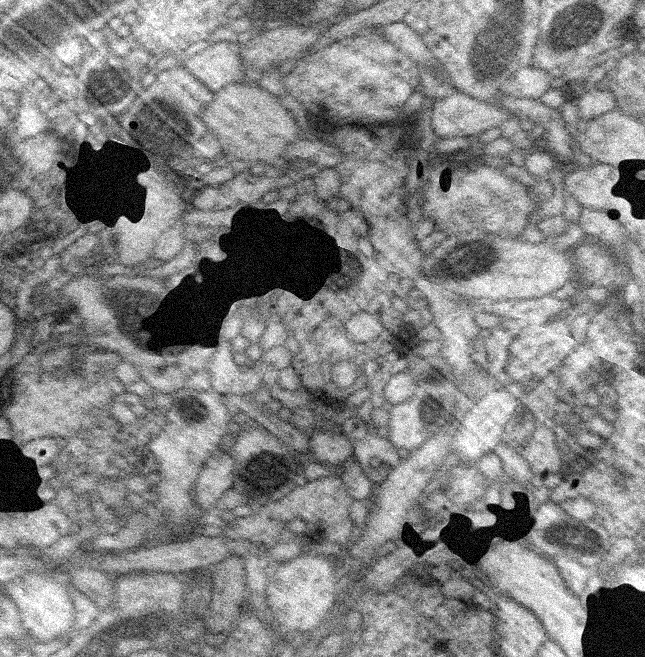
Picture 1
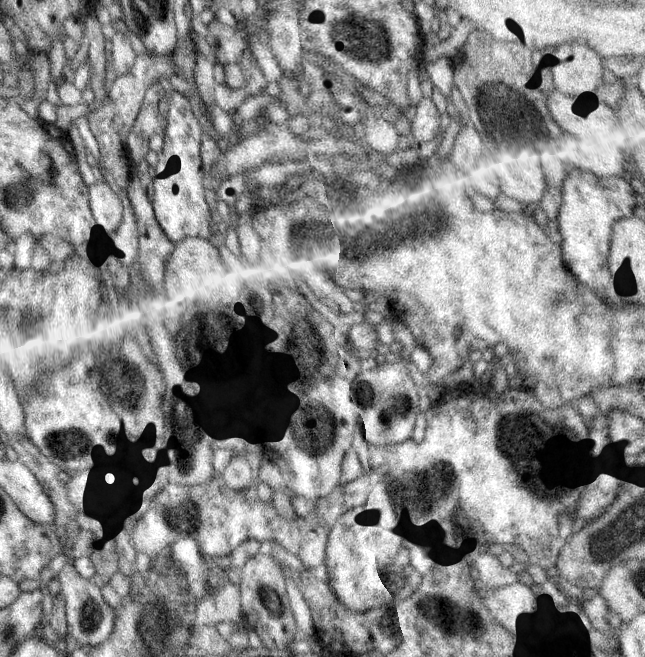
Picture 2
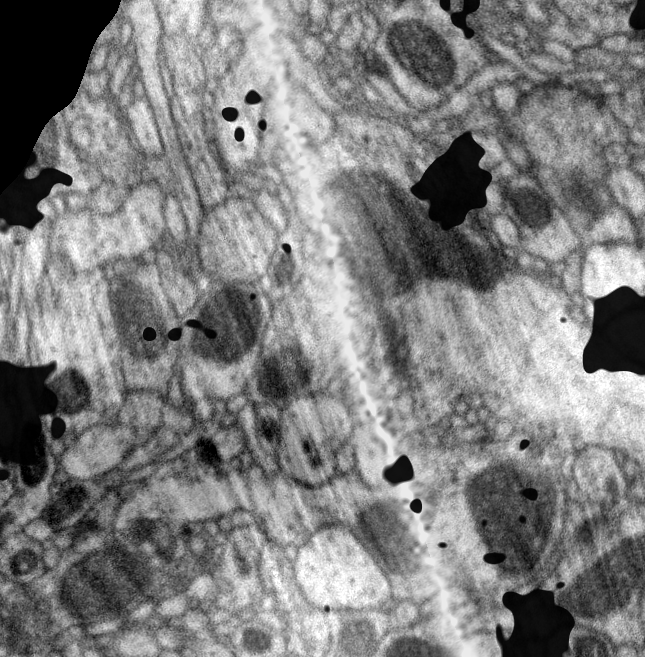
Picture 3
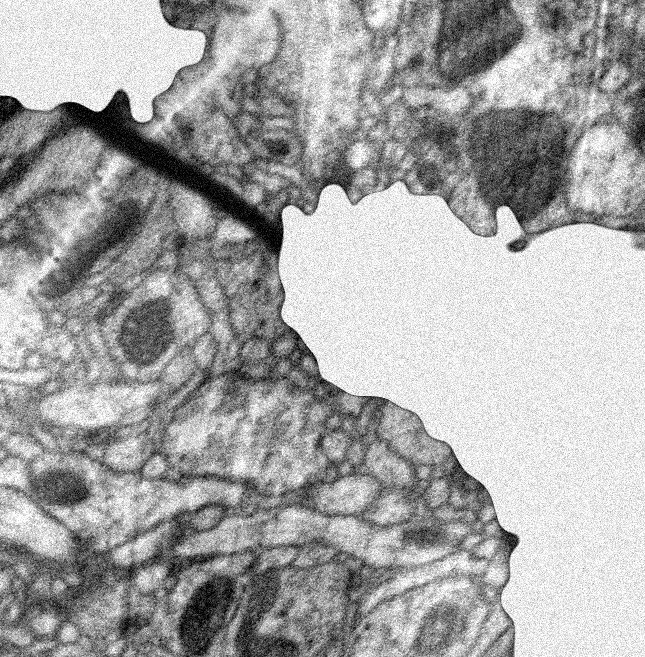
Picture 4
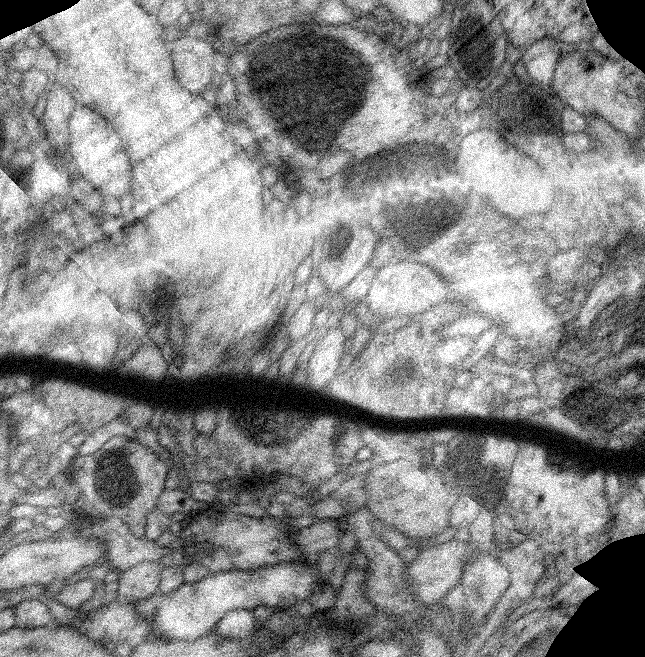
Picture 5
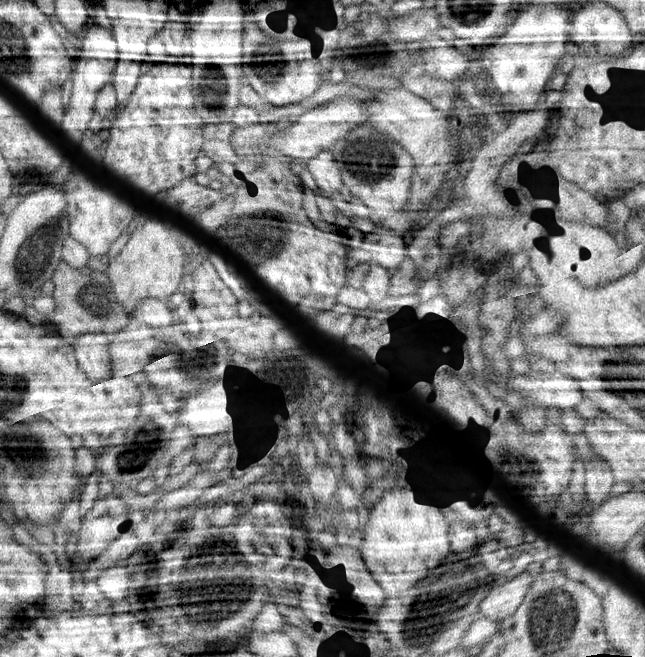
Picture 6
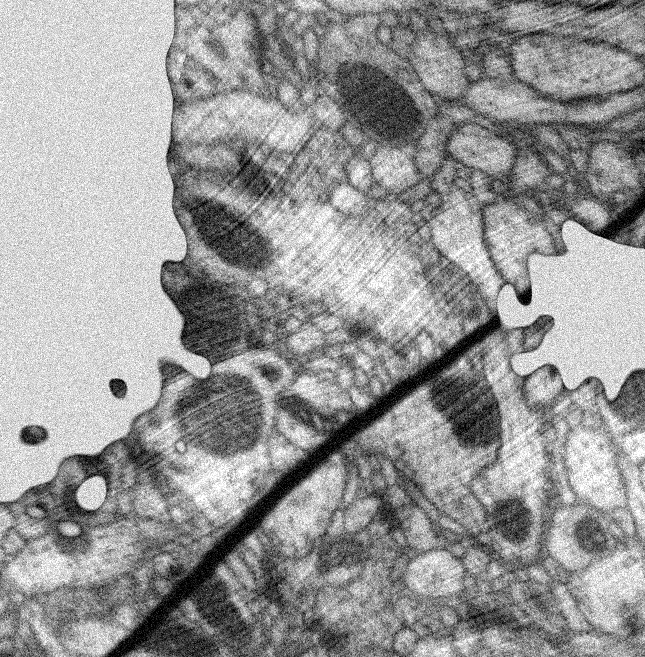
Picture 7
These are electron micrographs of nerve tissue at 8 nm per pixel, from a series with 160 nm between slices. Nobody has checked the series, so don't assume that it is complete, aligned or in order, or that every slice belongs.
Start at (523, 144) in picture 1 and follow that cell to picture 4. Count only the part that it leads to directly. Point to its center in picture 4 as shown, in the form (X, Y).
(284, 624)

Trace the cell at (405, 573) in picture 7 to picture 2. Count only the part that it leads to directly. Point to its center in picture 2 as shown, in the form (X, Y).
(511, 607)

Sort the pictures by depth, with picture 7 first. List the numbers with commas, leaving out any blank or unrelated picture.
7, 2, 3, 5, 4, 6, 1

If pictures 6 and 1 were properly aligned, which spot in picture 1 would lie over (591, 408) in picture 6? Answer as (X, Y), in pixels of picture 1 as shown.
(159, 557)

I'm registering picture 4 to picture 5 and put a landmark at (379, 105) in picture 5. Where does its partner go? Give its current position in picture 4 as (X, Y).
(513, 52)

